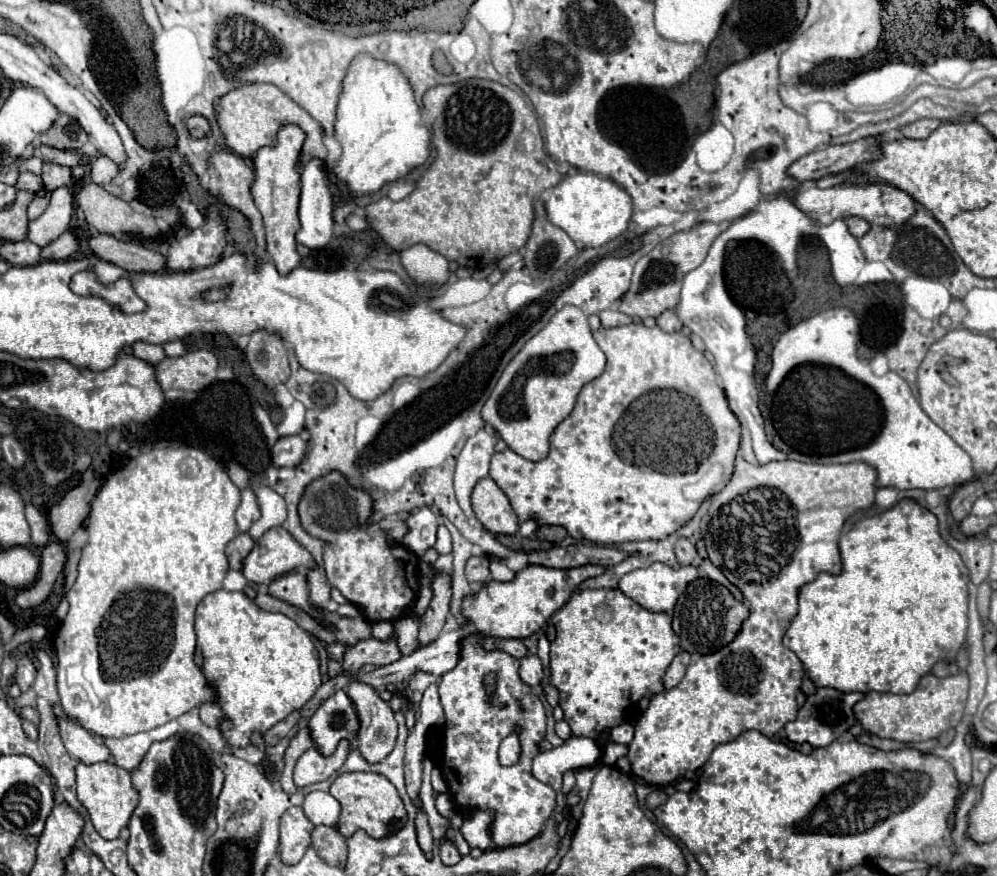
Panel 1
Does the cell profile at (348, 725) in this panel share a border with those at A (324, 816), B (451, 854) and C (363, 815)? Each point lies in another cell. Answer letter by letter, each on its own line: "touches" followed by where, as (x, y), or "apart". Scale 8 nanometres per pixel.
A: apart
B: apart
C: apart

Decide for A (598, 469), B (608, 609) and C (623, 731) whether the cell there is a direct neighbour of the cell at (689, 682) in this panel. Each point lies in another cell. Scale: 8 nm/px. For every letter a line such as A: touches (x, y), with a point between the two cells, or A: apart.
A: touches (725, 484)
B: touches (657, 693)
C: touches (633, 736)

